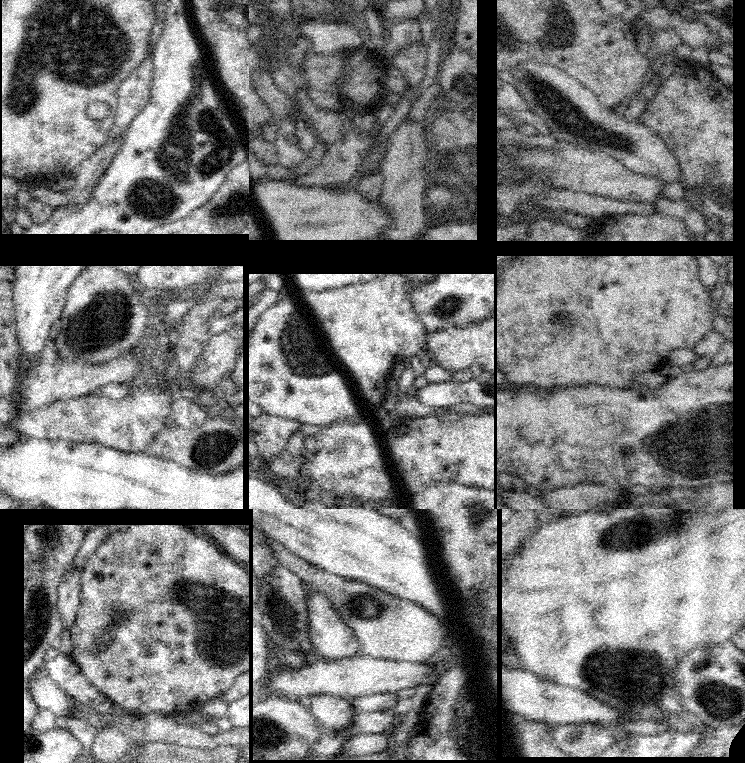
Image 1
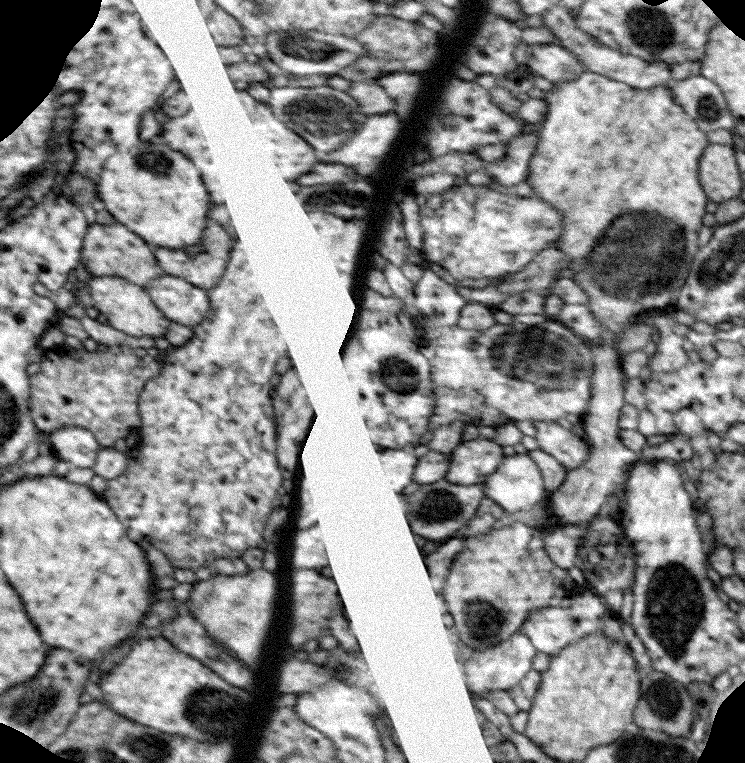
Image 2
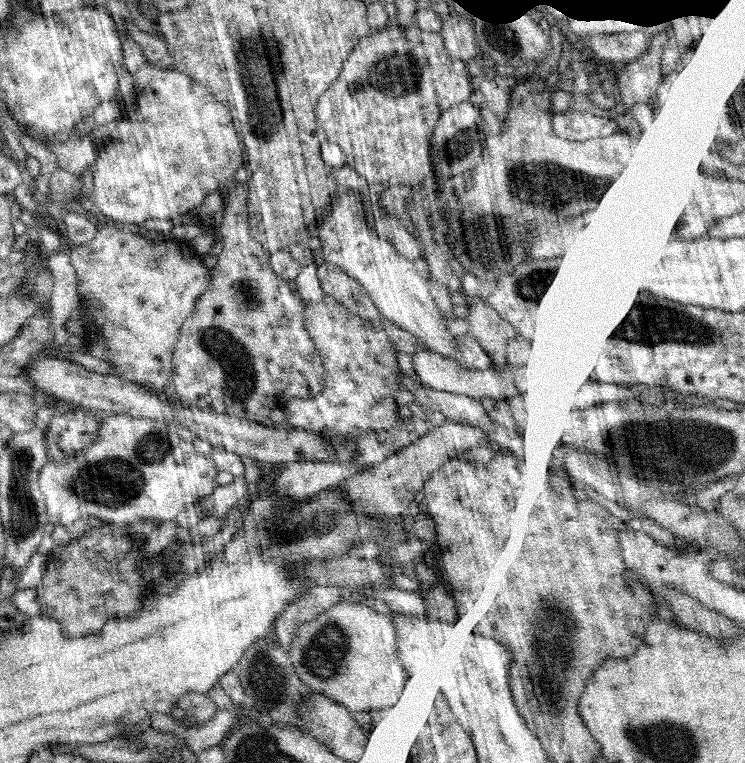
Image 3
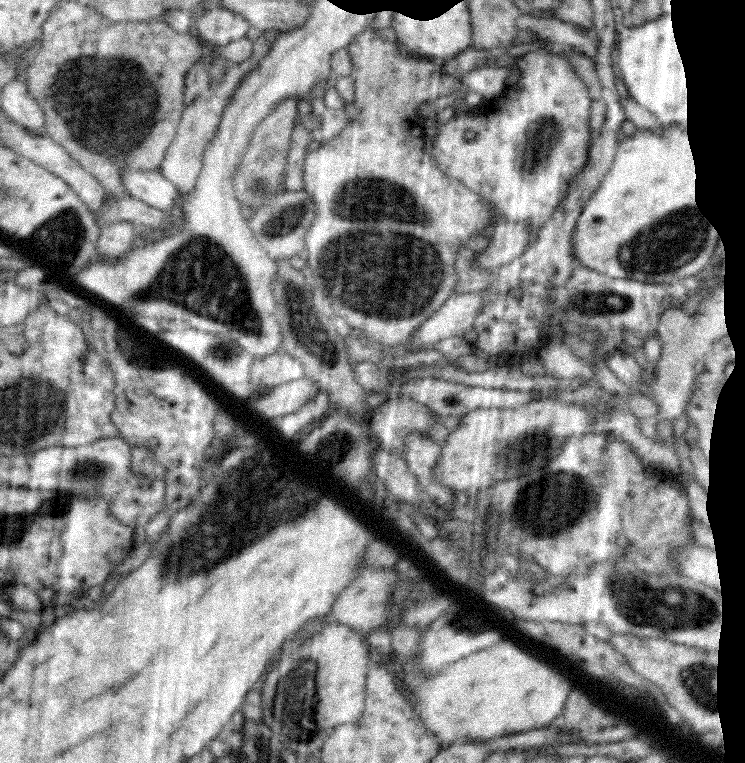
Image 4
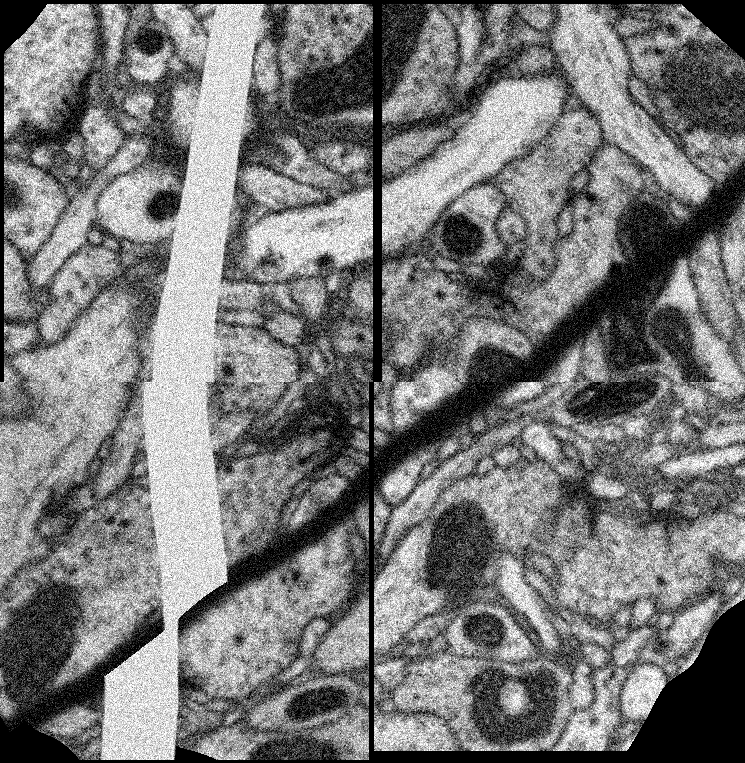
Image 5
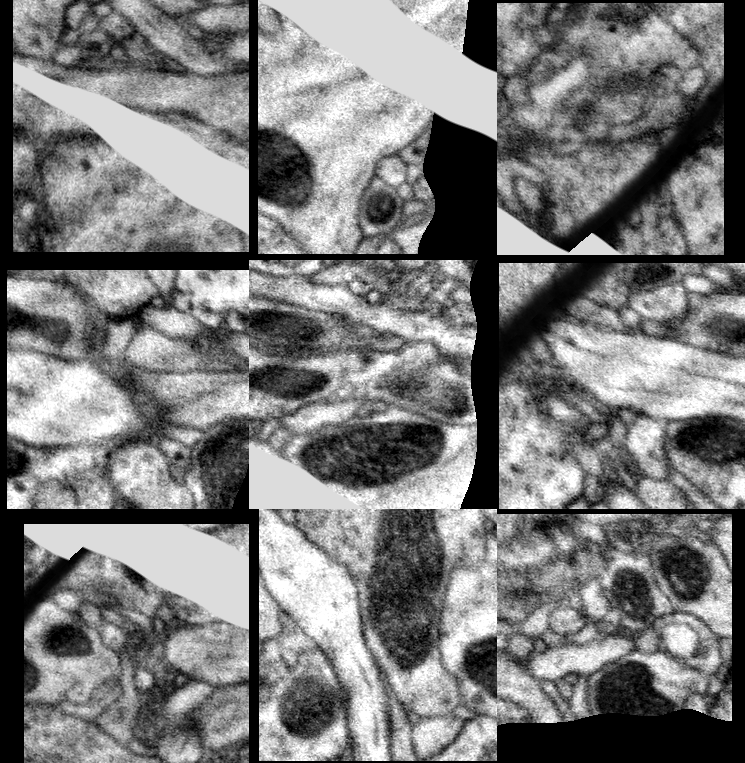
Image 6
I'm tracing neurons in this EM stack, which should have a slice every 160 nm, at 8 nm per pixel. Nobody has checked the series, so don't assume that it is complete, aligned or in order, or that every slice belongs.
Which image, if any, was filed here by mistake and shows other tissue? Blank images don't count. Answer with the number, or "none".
2

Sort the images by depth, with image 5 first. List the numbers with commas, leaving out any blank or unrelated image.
5, 1, 6, 3, 4

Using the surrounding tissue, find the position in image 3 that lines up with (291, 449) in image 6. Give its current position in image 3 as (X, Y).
(677, 563)

